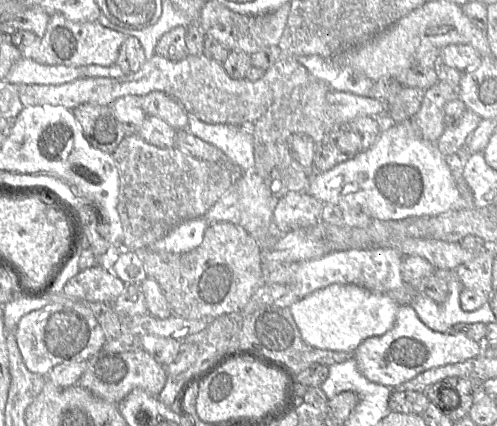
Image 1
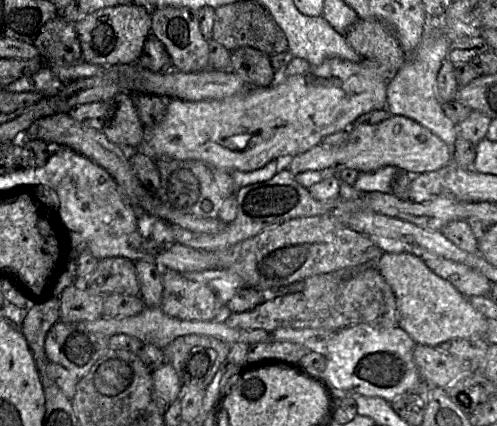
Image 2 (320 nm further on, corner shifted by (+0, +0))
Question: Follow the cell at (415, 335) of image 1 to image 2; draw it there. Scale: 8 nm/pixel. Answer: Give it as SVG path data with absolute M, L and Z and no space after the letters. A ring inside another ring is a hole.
M351 325L335 331L329 339L324 375L337 392L380 397L390 403L422 381L413 358L415 346L415 341L400 326Z

